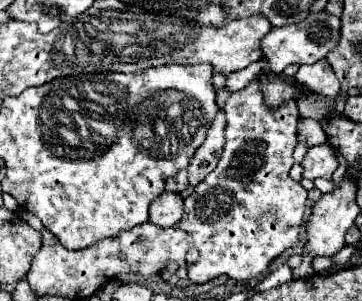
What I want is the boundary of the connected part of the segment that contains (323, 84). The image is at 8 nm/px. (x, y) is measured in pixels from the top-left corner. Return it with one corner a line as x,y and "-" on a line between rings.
320,60
312,66
300,66
300,70
296,72
296,80
306,88
310,88
312,92
318,92
330,98
336,98
340,90
340,82
326,60

